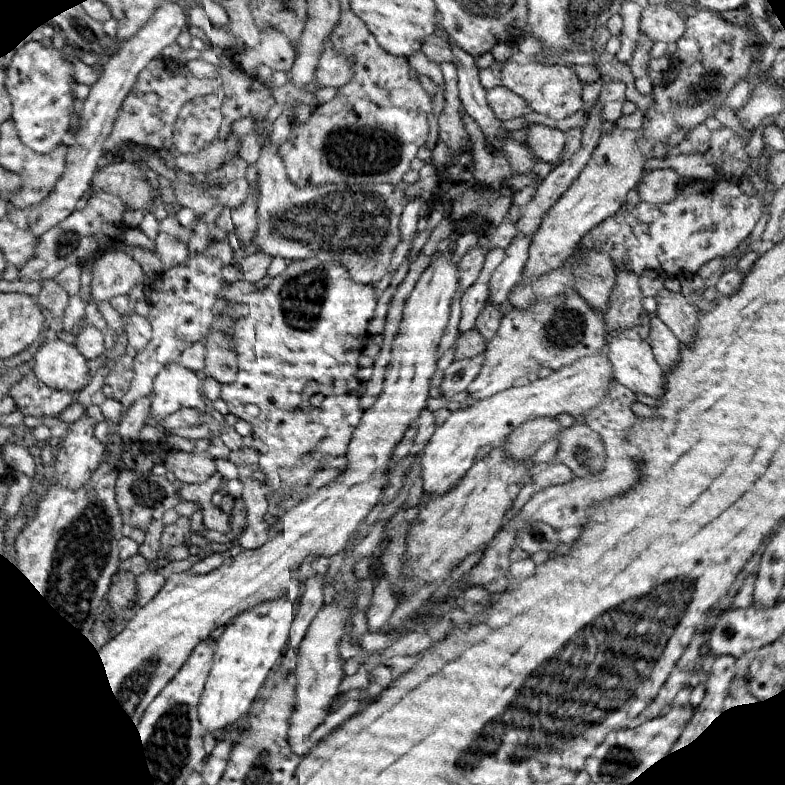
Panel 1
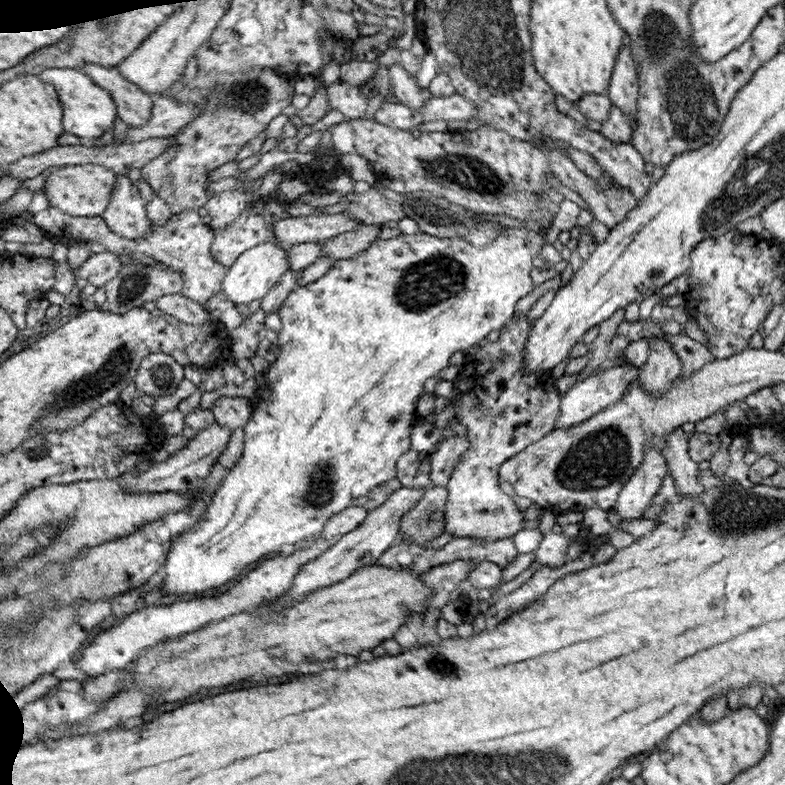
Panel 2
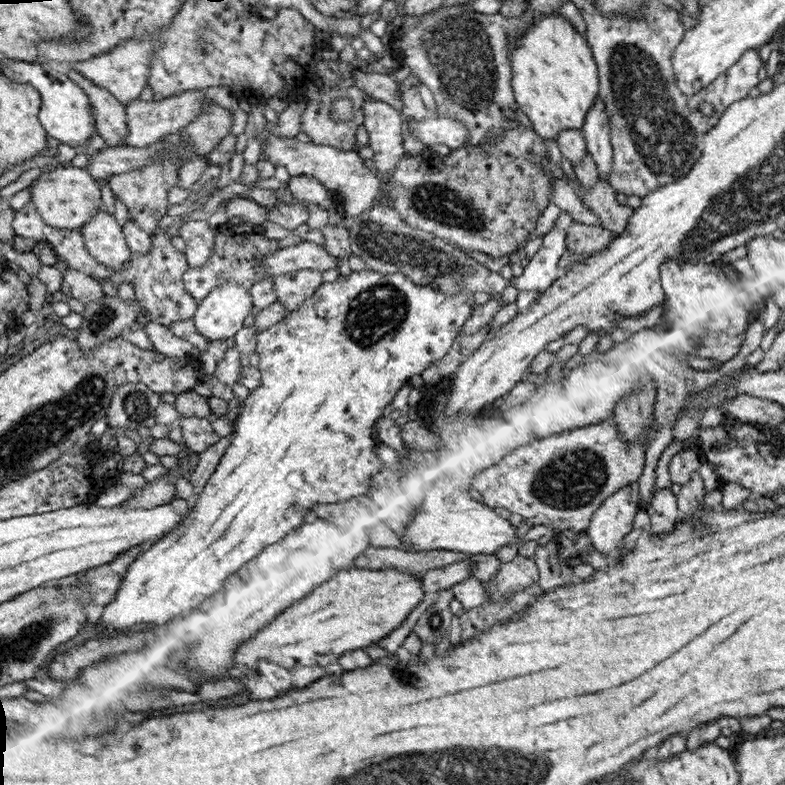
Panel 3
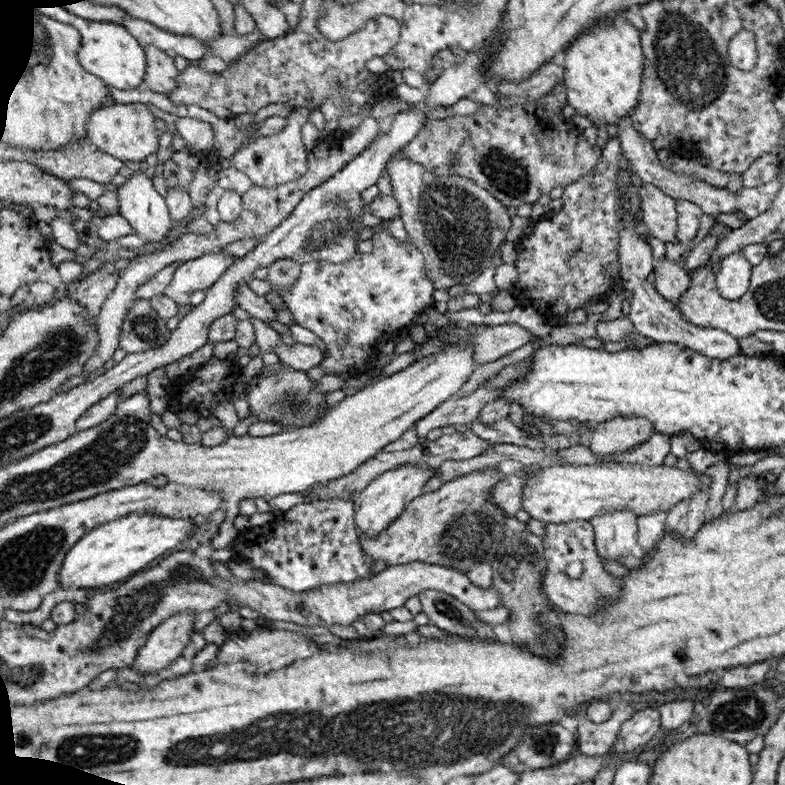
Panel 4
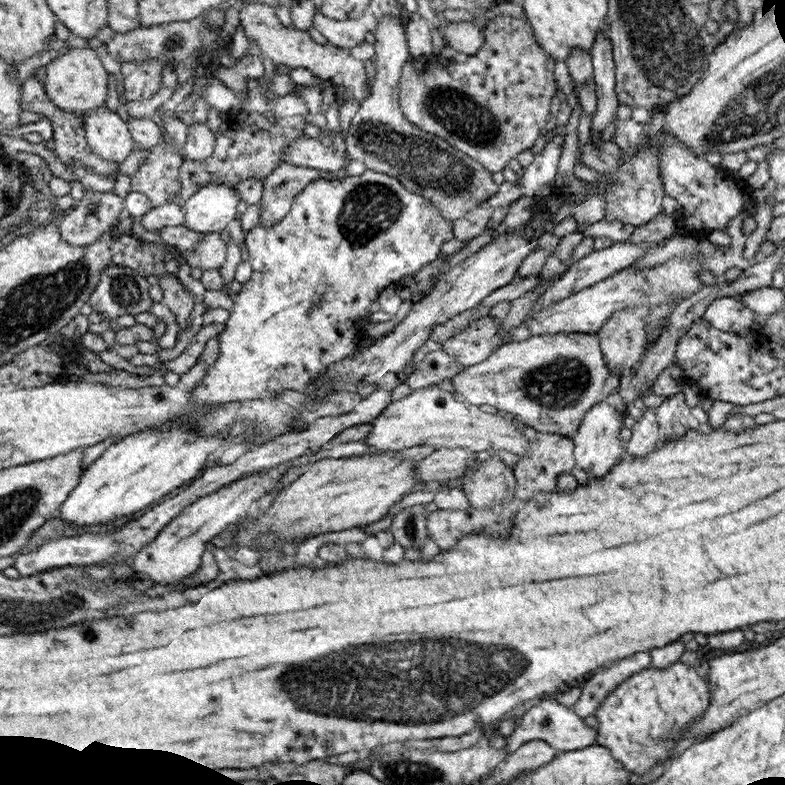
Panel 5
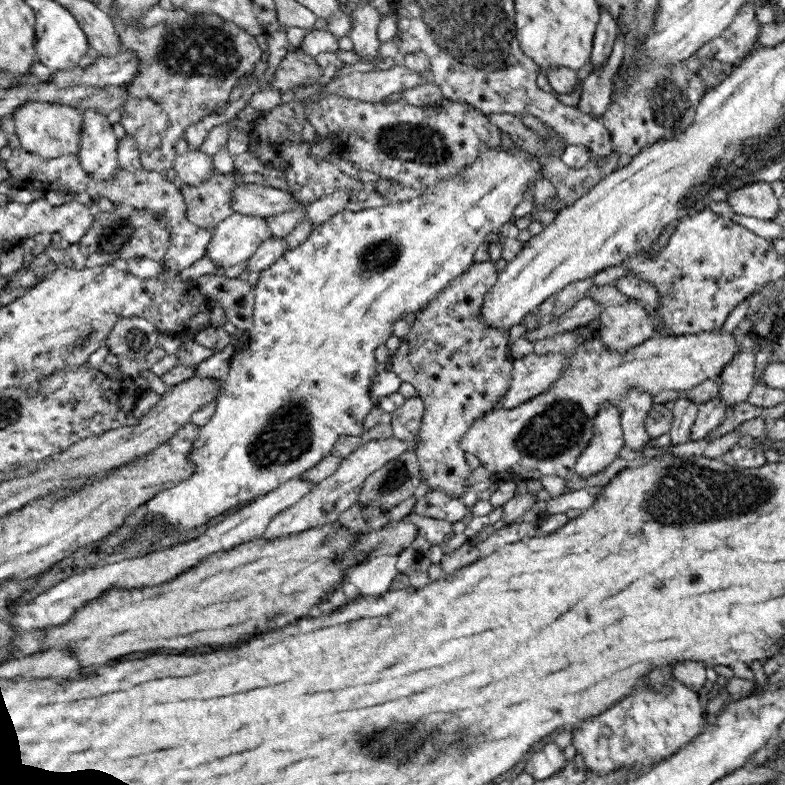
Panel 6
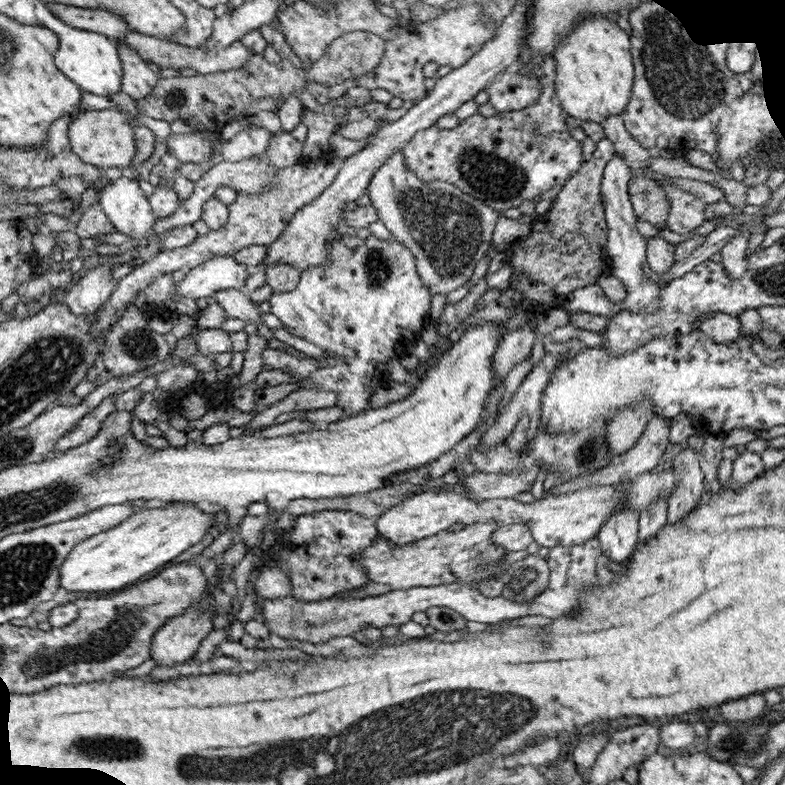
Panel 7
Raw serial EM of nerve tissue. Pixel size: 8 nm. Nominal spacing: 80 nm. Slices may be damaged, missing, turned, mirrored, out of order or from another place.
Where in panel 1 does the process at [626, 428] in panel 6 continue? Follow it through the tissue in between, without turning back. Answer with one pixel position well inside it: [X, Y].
[664, 342]

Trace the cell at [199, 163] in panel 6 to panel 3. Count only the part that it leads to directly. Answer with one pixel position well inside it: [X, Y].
[198, 238]

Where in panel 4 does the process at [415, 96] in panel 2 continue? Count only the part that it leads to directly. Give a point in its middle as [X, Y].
[457, 227]

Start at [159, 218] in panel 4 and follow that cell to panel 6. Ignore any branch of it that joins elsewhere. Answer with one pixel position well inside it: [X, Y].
[97, 157]

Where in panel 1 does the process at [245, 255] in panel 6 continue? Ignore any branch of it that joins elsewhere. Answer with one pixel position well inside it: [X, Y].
[177, 386]

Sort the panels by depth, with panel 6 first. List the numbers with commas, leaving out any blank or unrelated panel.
6, 2, 3, 5, 1, 7, 4

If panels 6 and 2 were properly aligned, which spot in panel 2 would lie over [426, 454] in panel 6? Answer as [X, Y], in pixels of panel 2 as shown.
[459, 491]

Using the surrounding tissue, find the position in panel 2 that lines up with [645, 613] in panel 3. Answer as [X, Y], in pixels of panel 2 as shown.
[680, 593]

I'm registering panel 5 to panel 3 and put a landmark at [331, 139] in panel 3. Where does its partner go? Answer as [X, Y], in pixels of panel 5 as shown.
[333, 34]

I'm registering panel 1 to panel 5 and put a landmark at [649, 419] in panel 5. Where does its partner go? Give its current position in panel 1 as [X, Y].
[651, 318]

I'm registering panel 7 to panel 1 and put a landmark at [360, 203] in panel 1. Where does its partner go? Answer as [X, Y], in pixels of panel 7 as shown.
[462, 210]

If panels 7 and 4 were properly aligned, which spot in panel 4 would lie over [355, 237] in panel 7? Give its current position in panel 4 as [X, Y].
[363, 223]

